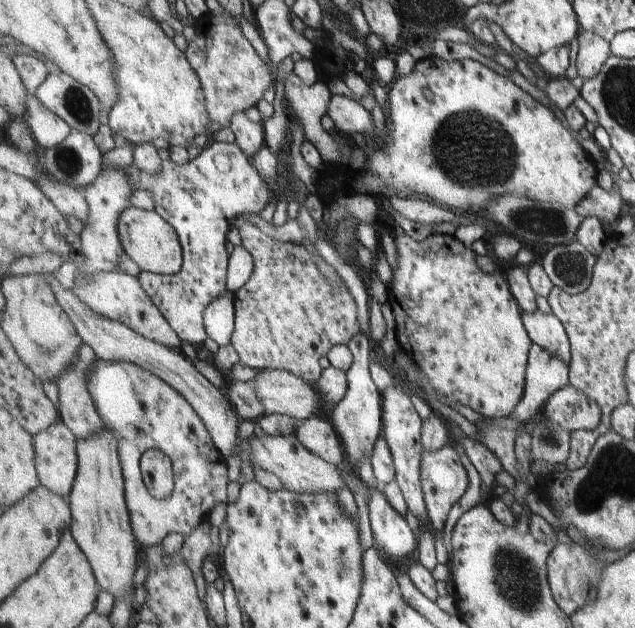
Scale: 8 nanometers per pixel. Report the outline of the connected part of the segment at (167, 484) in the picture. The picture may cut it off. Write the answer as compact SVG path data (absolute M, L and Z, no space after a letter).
M163 450L148 451L141 460L143 483L153 498L169 498L176 486L173 460Z

